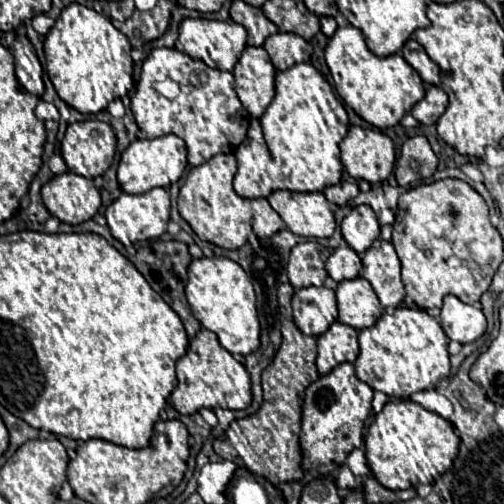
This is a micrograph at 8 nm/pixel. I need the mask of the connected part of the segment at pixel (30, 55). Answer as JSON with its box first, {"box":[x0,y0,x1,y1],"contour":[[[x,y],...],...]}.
{"box":[12,36,44,98],"contour":[[[17,36],[12,49],[15,74],[21,86],[41,98],[44,94],[43,68],[35,54],[35,50],[26,36]]]}

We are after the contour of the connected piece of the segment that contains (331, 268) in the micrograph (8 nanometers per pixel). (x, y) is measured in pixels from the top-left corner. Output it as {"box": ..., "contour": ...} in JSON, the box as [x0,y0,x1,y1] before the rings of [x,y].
{"box":[326,246,362,282],"contour":[[[338,246],[330,254],[330,258],[326,262],[326,270],[336,282],[352,280],[360,274],[362,262],[360,262],[360,256],[354,250],[350,250],[350,246]]]}

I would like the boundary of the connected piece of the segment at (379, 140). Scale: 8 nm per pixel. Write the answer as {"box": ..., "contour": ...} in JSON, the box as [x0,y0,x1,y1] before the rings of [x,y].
{"box":[340,126,394,184],"contour":[[[350,126],[340,142],[340,158],[352,178],[376,184],[392,174],[394,142],[380,130]]]}

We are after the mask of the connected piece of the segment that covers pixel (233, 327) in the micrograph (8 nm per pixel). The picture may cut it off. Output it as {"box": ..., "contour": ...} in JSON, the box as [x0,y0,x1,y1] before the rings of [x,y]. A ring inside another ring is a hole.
{"box":[184,256,260,356],"contour":[[[202,256],[198,260],[192,260],[188,266],[188,282],[184,292],[196,320],[204,328],[212,330],[230,354],[246,356],[260,346],[254,286],[238,262],[224,256]]]}

